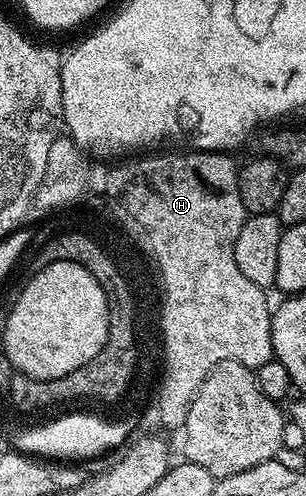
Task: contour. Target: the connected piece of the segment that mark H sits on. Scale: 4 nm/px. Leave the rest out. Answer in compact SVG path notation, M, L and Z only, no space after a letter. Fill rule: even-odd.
M183 150L177 156L144 156L141 160L125 159L124 166L109 169L109 187L108 192L113 192L117 199L118 206L122 206L123 212L131 219L137 232L142 233L138 244L144 244L156 260L160 260L160 268L164 268L164 280L168 280L168 316L164 316L164 328L168 328L168 368L162 374L168 380L168 421L167 422L186 422L188 407L192 405L192 400L196 392L202 386L202 382L217 368L223 360L237 360L242 366L253 370L260 368L273 359L272 351L272 312L265 289L254 286L242 270L238 270L238 262L234 262L234 242L238 242L238 230L242 230L246 219L242 194L238 190L238 164L235 164L233 158L227 152L201 152L199 150Z

